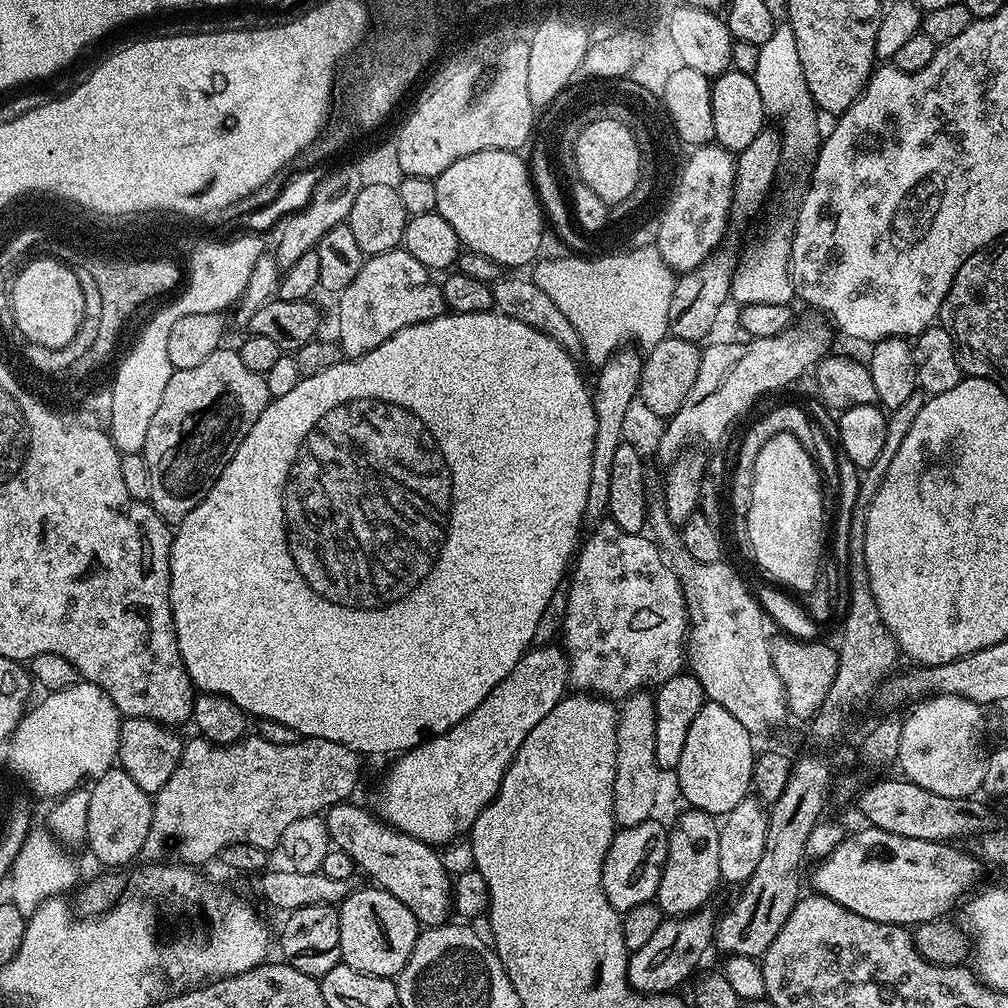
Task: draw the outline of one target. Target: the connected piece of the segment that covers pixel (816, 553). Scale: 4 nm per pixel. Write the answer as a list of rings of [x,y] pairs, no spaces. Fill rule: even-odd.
[[[774,434],[774,438],[770,438],[770,442],[766,442],[766,446],[762,446],[762,451],[758,453],[758,462],[754,462],[754,482],[752,483],[752,504],[748,507],[746,523],[748,523],[748,544],[752,547],[752,556],[756,559],[756,564],[764,572],[769,572],[773,576],[777,585],[783,586],[785,589],[791,590],[793,593],[802,592],[808,594],[816,582],[818,569],[821,567],[820,551],[824,548],[824,512],[826,513],[826,489],[822,483],[822,472],[815,464],[813,453],[806,450],[806,446],[802,442],[798,442],[798,438],[794,438],[794,434]]]

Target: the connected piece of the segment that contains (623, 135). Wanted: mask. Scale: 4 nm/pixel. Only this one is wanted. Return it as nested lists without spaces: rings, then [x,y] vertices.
[[[598,120],[590,122],[577,136],[574,153],[576,162],[575,175],[598,198],[602,198],[610,206],[622,202],[634,194],[638,182],[642,178],[642,161],[636,137],[621,121]]]

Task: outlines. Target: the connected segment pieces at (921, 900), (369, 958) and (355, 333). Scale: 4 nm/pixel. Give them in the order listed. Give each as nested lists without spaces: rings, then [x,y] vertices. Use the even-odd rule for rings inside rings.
[[[864,826],[853,836],[852,833],[845,835],[838,850],[813,867],[816,869],[812,872],[811,891],[874,922],[915,926],[939,920],[947,917],[948,911],[977,887],[976,871],[982,868],[981,861],[971,851],[952,847],[956,846],[899,837],[886,830]]]
[[[361,886],[357,892],[351,892],[340,905],[340,958],[342,963],[358,970],[362,974],[395,978],[406,966],[410,954],[414,950],[414,942],[420,936],[422,925],[414,918],[414,914],[398,898],[375,886]]]
[[[403,247],[392,248],[377,256],[365,259],[362,270],[346,290],[339,293],[340,338],[338,345],[343,355],[355,358],[382,346],[386,338],[398,334],[406,326],[425,324],[445,315],[444,295],[433,273],[418,258],[414,258]]]

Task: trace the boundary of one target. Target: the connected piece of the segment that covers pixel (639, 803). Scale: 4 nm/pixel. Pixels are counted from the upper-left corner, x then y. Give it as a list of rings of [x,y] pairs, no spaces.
[[[647,691],[633,692],[619,705],[616,718],[616,777],[614,778],[614,806],[612,816],[620,828],[638,826],[653,819],[656,791],[660,788],[662,770],[654,758],[654,722],[656,702]]]

